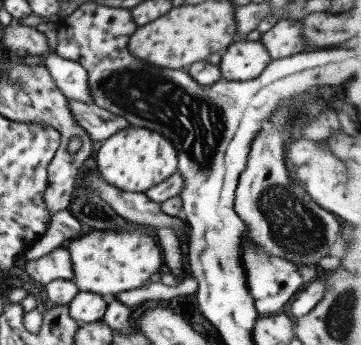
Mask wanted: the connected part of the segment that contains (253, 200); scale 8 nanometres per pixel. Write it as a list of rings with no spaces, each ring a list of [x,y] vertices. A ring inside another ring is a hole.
[[[270,118],[262,121],[260,130],[250,144],[250,151],[244,170],[238,174],[238,183],[234,188],[233,209],[236,216],[245,224],[244,235],[255,247],[260,247],[263,253],[286,259],[297,265],[314,266],[327,256],[330,249],[337,249],[339,243],[340,220],[335,219],[330,212],[320,208],[306,193],[303,184],[288,177],[284,164],[284,151],[287,141],[280,128],[276,128]]]

